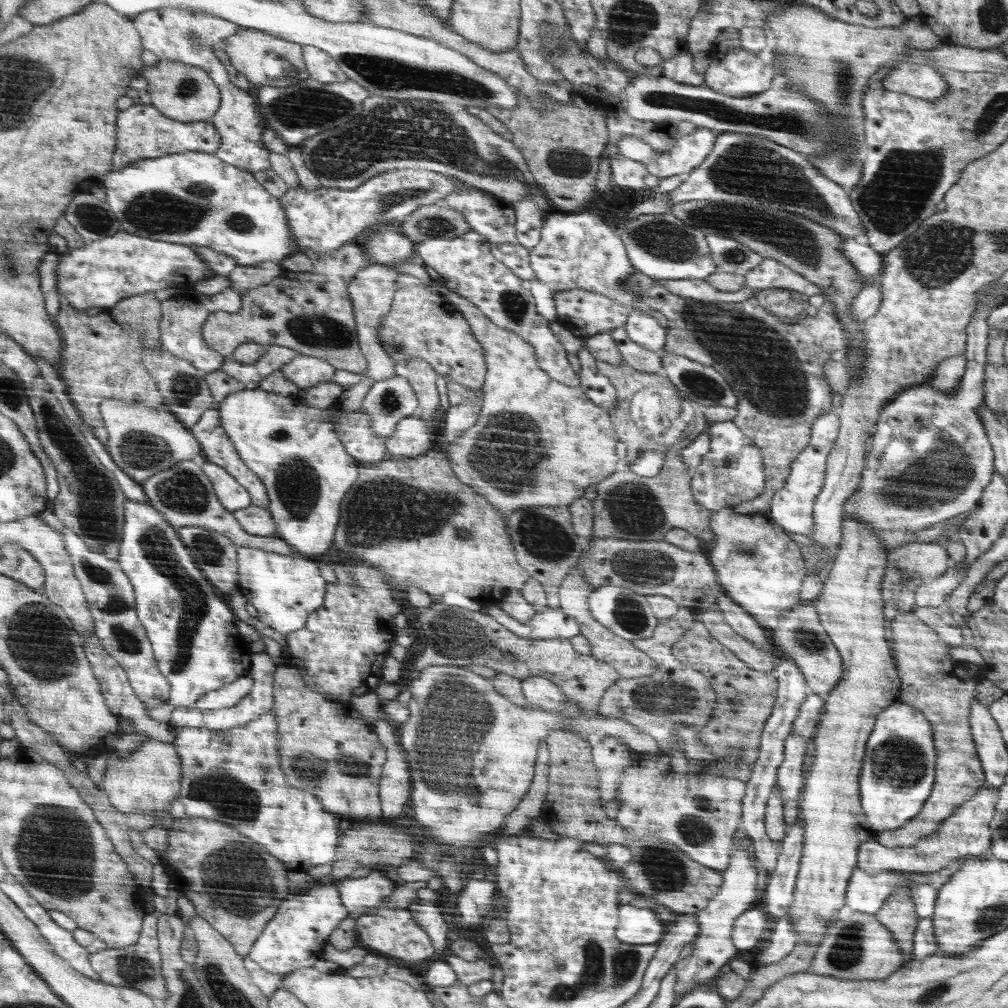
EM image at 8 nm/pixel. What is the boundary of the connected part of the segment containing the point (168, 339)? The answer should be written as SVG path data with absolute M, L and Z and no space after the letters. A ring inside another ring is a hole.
M231 288L224 289L214 295L195 294L193 296L174 296L161 303L161 322L159 335L161 344L166 351L182 360L189 361L198 369L204 370L207 374L219 371L222 364L228 358L218 353L216 349L206 345L204 334L201 328L209 318L209 315L216 311L236 312L243 306L241 295Z

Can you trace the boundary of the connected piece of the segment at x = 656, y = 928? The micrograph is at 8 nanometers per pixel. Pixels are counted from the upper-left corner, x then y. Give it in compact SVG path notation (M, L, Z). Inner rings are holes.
M622 905L618 909L618 916L621 917L618 921L617 928L618 940L626 944L635 944L639 946L658 944L661 937L665 936L664 922L662 922L652 910L648 910L648 908L636 908L636 906Z

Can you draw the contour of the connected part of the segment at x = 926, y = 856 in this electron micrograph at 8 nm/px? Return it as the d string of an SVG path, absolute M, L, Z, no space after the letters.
M982 787L969 801L962 803L946 821L940 824L938 832L922 838L912 847L885 848L876 840L862 843L858 852L857 868L874 875L882 871L901 871L929 873L945 869L950 862L962 857L982 856L990 850L991 840L989 825L994 816L999 788Z

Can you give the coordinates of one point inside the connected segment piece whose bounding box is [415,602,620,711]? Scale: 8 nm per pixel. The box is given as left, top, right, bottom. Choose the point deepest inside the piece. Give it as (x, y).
(455, 636)

